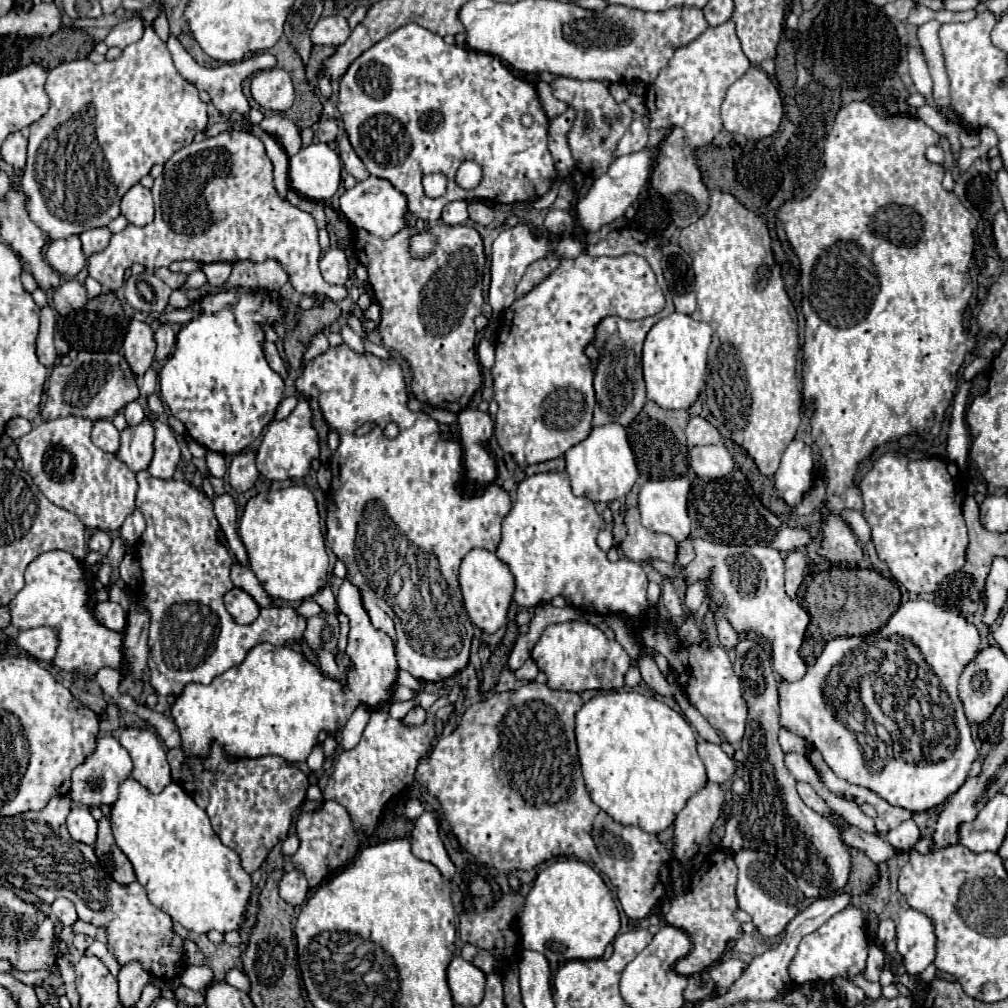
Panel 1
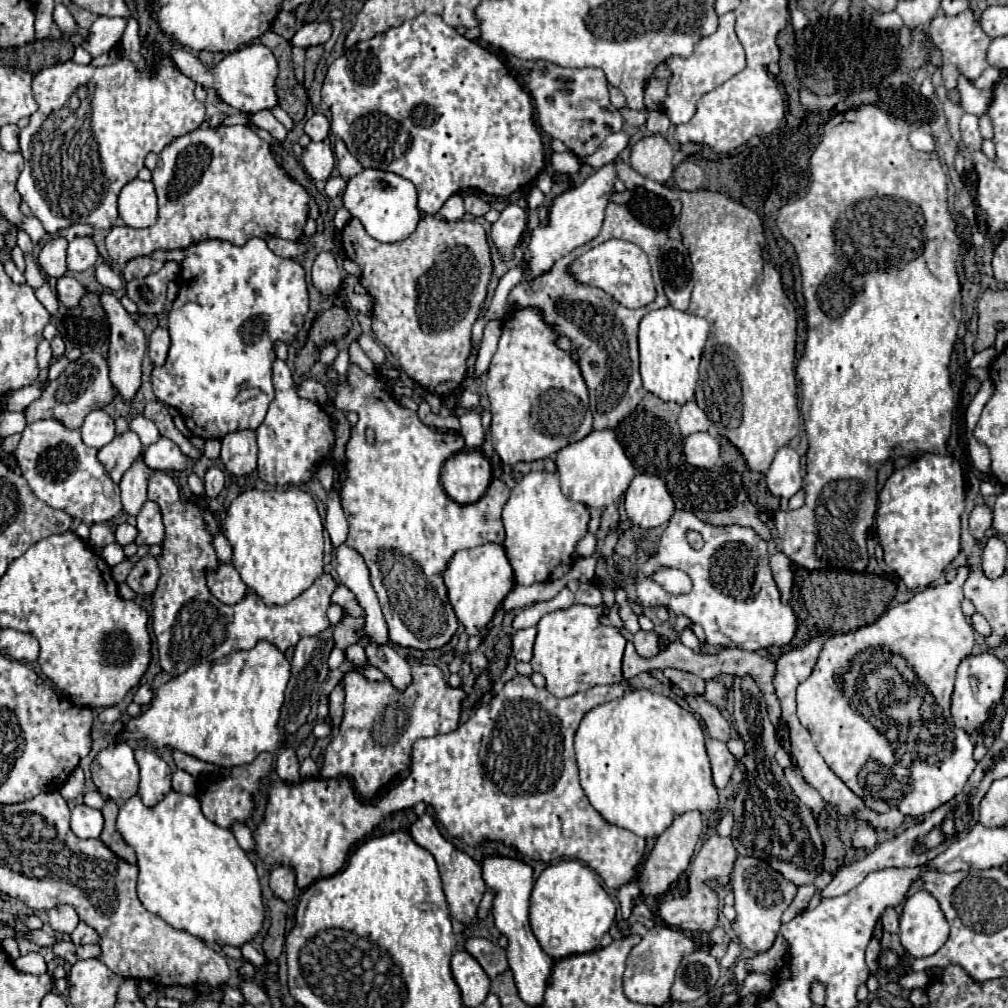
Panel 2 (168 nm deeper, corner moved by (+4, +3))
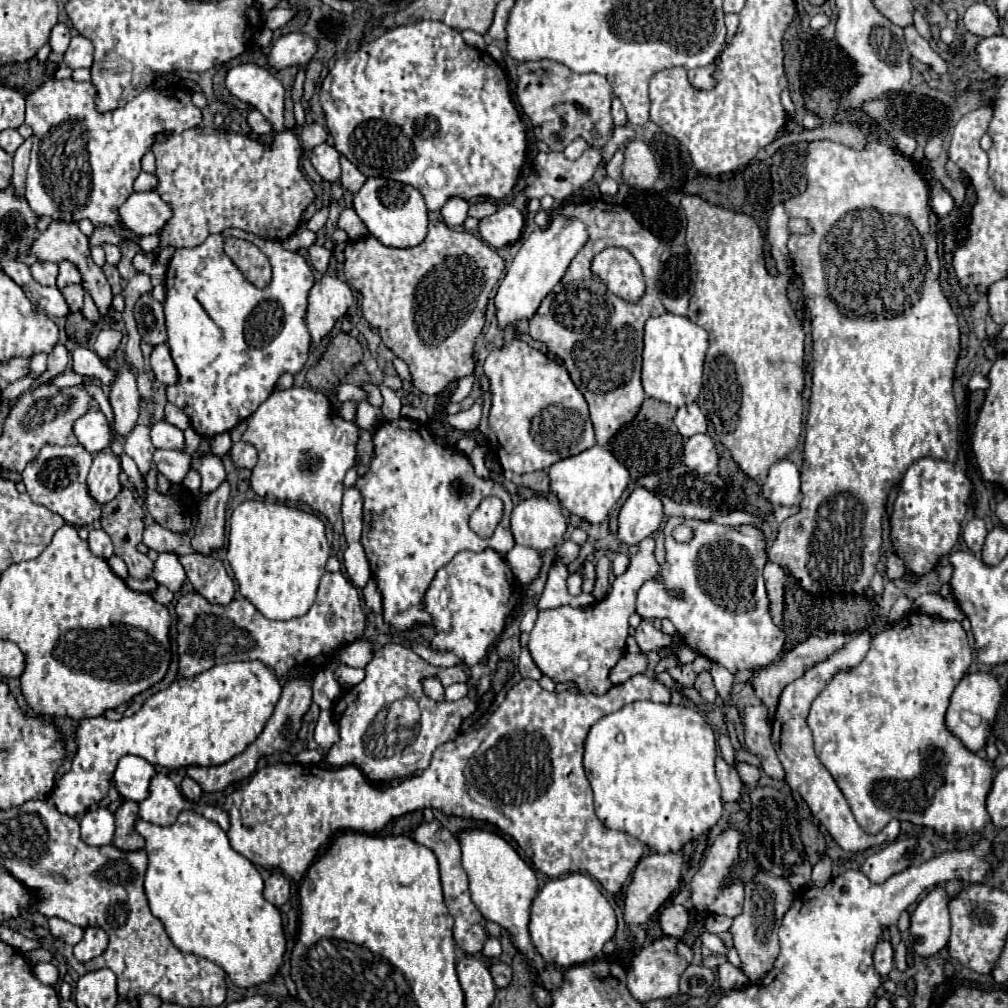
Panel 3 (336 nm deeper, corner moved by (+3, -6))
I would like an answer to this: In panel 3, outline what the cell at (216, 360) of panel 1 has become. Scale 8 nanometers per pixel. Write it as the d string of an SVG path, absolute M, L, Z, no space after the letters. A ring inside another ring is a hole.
M229 227L219 235L209 235L197 247L181 247L173 253L167 263L165 275L165 325L167 325L167 345L171 357L179 371L179 383L165 389L167 401L183 409L193 429L199 435L215 437L219 433L231 431L239 421L247 419L267 397L273 393L277 379L287 369L303 369L309 357L309 331L305 325L307 293L313 287L315 277L307 259L297 251L283 249L277 239L263 239L237 227ZM237 237L255 243L269 259L273 267L273 279L265 289L257 289L249 283L233 261L223 251L223 239Z

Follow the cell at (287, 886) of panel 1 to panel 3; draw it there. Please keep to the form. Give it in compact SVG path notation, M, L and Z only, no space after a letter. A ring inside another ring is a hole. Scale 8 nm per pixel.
M273 871L271 877L265 881L263 897L275 907L281 907L289 899L289 879L283 873Z

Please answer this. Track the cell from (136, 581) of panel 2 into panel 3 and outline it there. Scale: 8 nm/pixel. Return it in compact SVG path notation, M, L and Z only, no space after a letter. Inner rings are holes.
M121 487L119 495L117 495L113 501L109 501L109 503L103 505L103 509L101 509L101 519L99 519L101 529L103 529L105 533L109 533L111 541L113 541L113 545L115 545L115 555L121 557L121 559L127 563L129 575L131 575L131 577L137 577L137 579L149 577L149 575L151 575L151 563L153 563L147 555L143 555L143 553L137 551L137 545L141 543L141 535L143 535L143 529L145 529L143 519L145 519L143 505L137 501L135 491L129 489L129 487Z

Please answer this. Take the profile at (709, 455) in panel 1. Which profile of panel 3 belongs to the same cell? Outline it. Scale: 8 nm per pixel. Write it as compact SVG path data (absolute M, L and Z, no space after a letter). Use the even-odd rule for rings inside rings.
M699 433L687 439L685 451L683 451L683 463L687 467L691 467L701 475L707 475L717 469L717 461L719 457L717 457L715 441L709 435Z

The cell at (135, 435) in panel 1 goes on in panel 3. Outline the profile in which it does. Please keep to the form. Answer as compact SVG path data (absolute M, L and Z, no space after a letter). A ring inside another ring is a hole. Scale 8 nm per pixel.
M97 453L93 457L93 465L87 477L87 489L95 503L107 503L115 499L121 487L119 471L119 459L113 453Z

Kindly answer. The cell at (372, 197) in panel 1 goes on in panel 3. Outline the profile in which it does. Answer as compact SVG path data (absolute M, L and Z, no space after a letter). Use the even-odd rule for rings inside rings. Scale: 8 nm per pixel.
M375 177L367 179L361 191L353 199L353 207L357 215L365 221L369 233L389 247L415 247L427 235L427 207L423 195L405 183L397 183L391 179Z

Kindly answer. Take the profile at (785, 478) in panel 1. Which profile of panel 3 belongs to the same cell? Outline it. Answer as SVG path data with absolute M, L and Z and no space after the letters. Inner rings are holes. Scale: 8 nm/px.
M783 459L777 461L763 483L763 497L771 501L771 505L799 505L801 489L799 489L799 469Z

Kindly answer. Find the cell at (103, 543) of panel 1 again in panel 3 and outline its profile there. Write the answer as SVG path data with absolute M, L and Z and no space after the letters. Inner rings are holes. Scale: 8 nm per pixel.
M91 529L89 531L89 537L87 537L87 543L89 543L89 549L97 557L109 559L113 555L113 543L111 543L109 535L103 529Z

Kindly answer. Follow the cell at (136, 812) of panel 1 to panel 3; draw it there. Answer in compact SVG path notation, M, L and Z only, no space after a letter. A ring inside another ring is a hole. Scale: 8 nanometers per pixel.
M187 809L181 811L171 827L159 827L147 821L137 823L137 831L145 837L149 867L145 875L145 893L149 907L159 917L173 945L183 953L193 953L217 963L235 987L255 987L273 981L283 965L285 933L283 919L277 907L263 897L263 879L257 867L237 853L227 839L227 833L203 815Z

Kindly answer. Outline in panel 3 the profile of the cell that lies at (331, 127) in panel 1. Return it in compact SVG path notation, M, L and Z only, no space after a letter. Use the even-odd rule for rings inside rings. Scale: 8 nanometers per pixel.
M317 123L305 125L303 131L301 131L301 145L303 145L305 151L311 151L319 143L325 143L325 139L327 139L327 129L317 125Z

